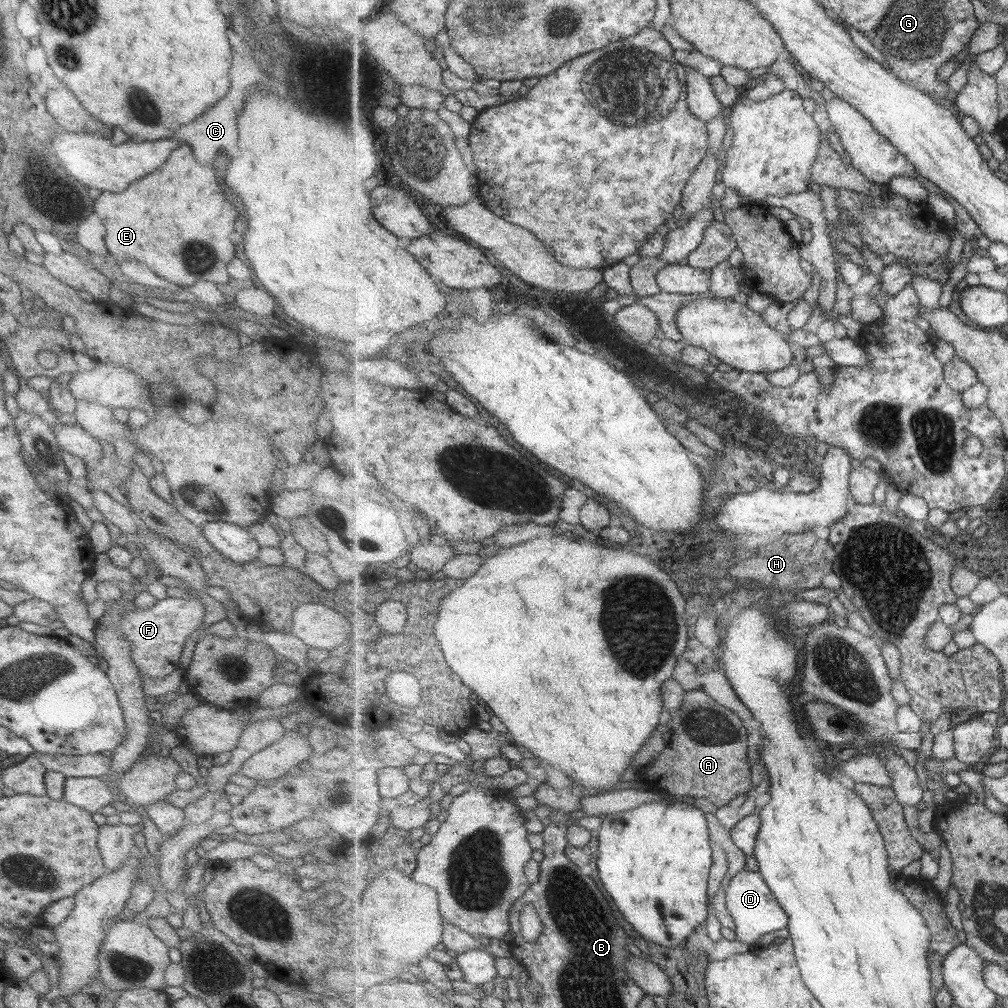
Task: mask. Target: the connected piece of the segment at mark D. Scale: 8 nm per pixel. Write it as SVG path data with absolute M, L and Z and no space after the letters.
M746 869L739 871L731 879L726 889L726 905L736 922L735 929L738 939L747 944L755 945L757 940L763 938L765 934L788 928L789 915L776 900L773 891L760 871L754 872Z

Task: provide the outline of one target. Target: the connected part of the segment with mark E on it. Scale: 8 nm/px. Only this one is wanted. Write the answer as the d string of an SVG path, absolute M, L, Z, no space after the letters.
M180 143L157 170L130 182L125 190L118 193L100 191L92 211L101 218L102 226L105 226L106 251L117 262L132 258L145 264L159 278L177 286L191 286L195 284L195 278L207 282L227 282L227 265L235 252L227 236L233 232L237 212L223 198L223 190L217 188L215 171L211 166L199 164L189 145Z

